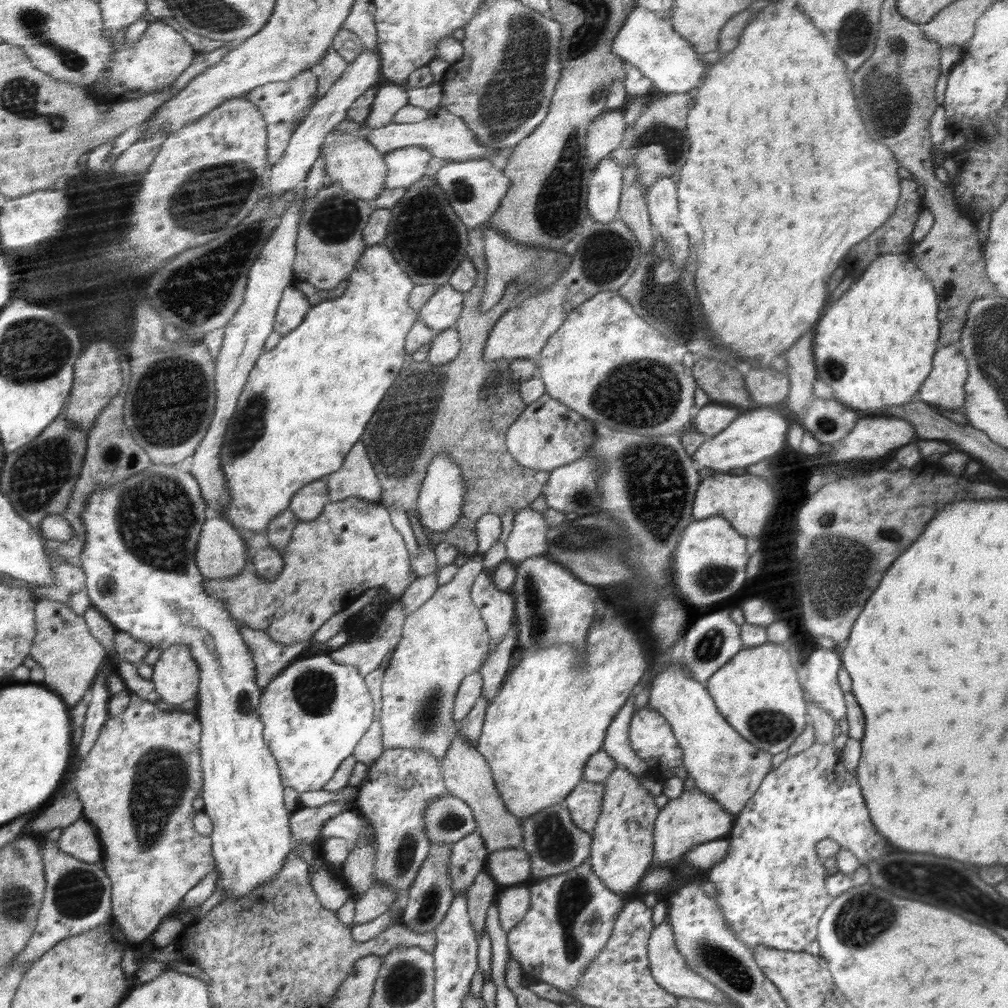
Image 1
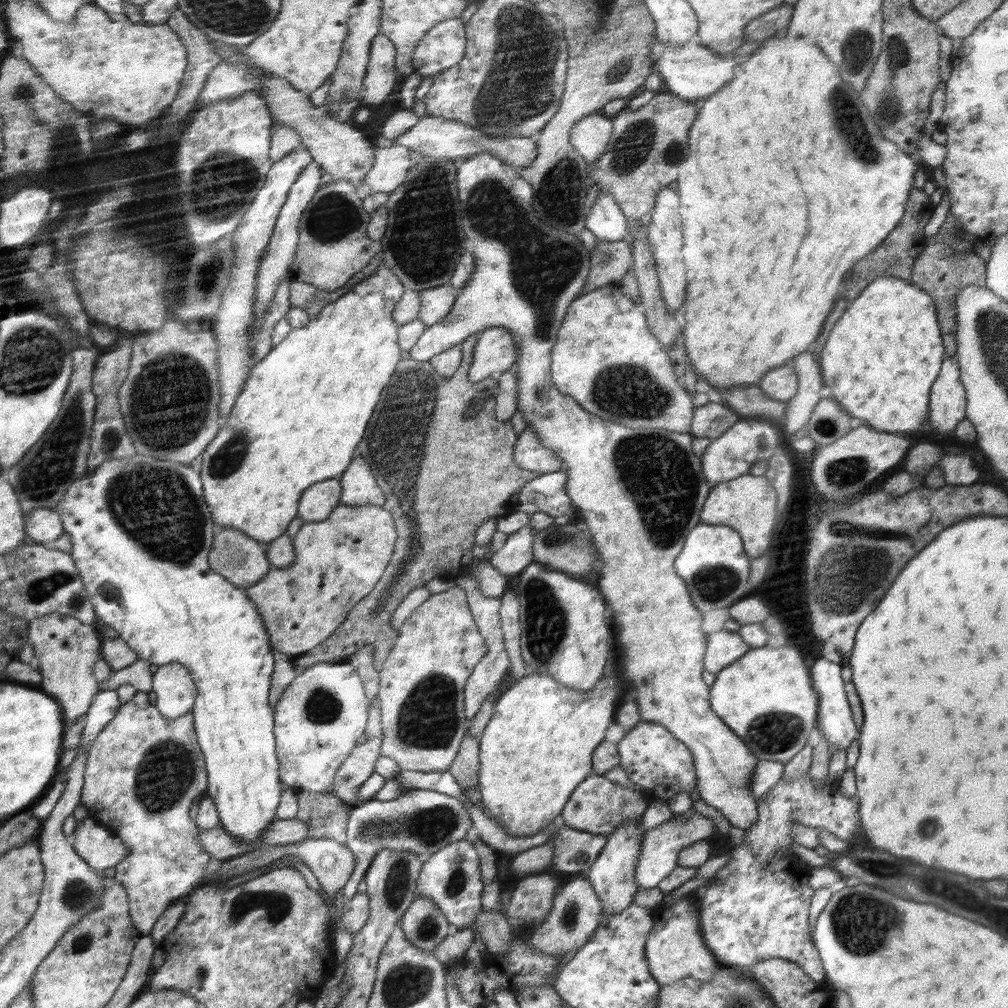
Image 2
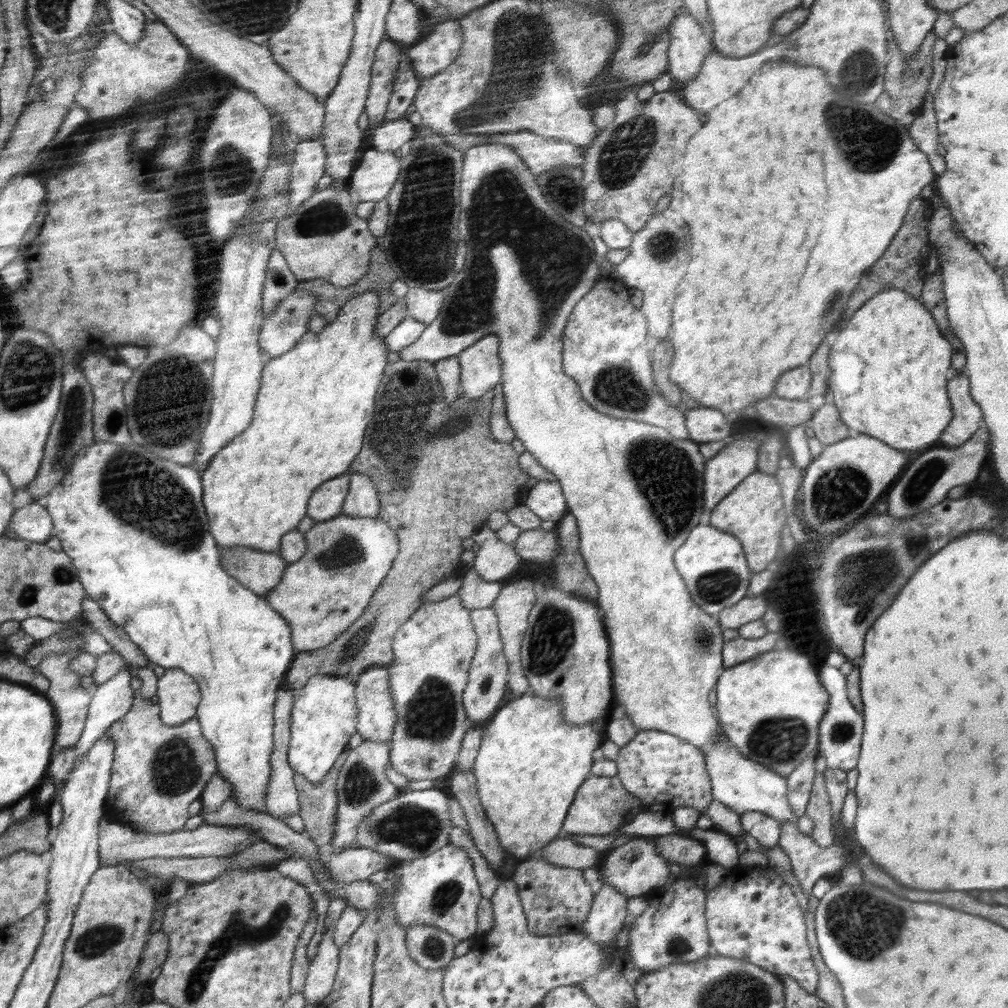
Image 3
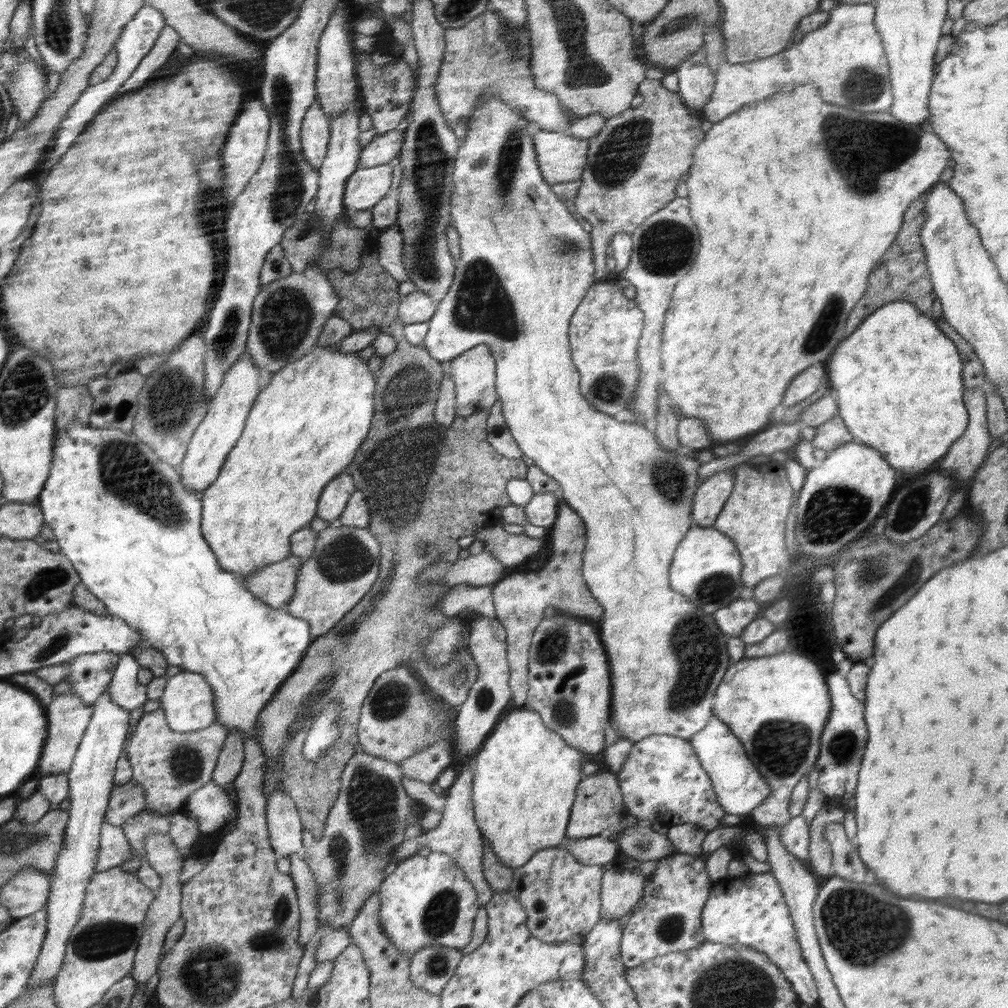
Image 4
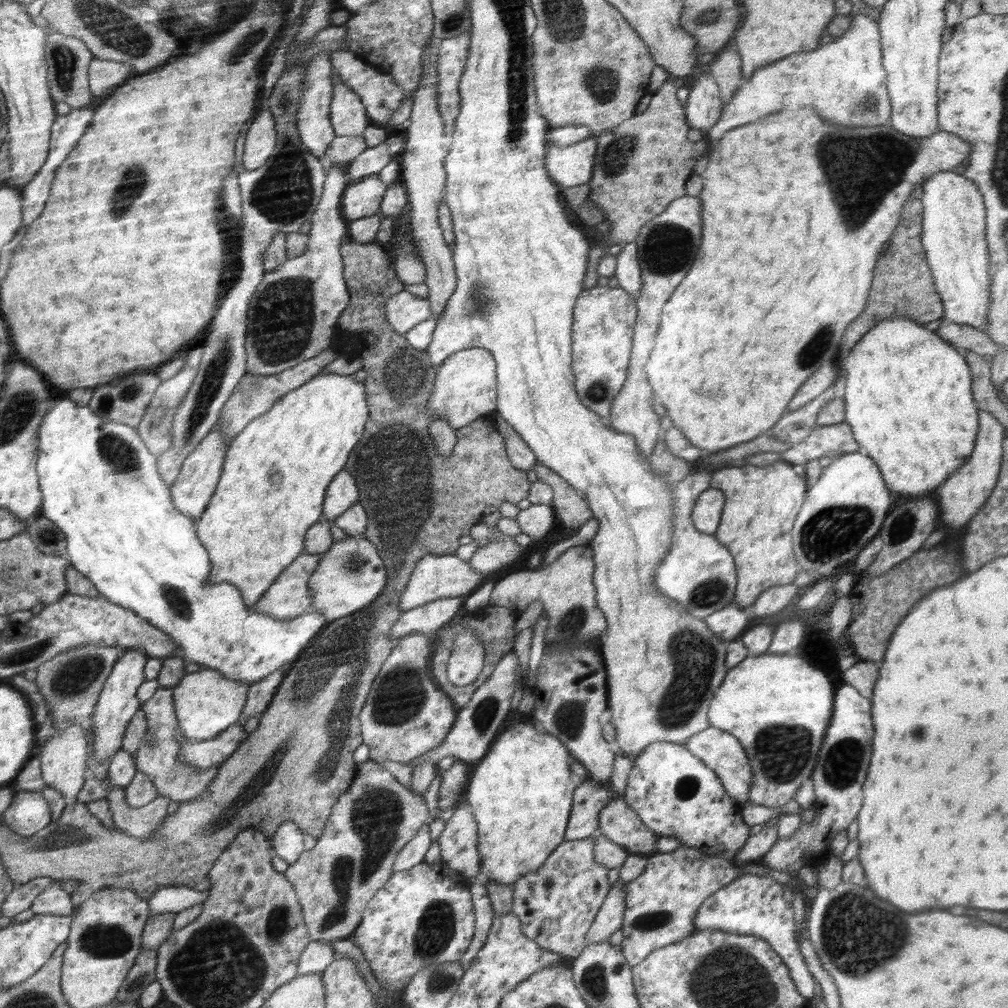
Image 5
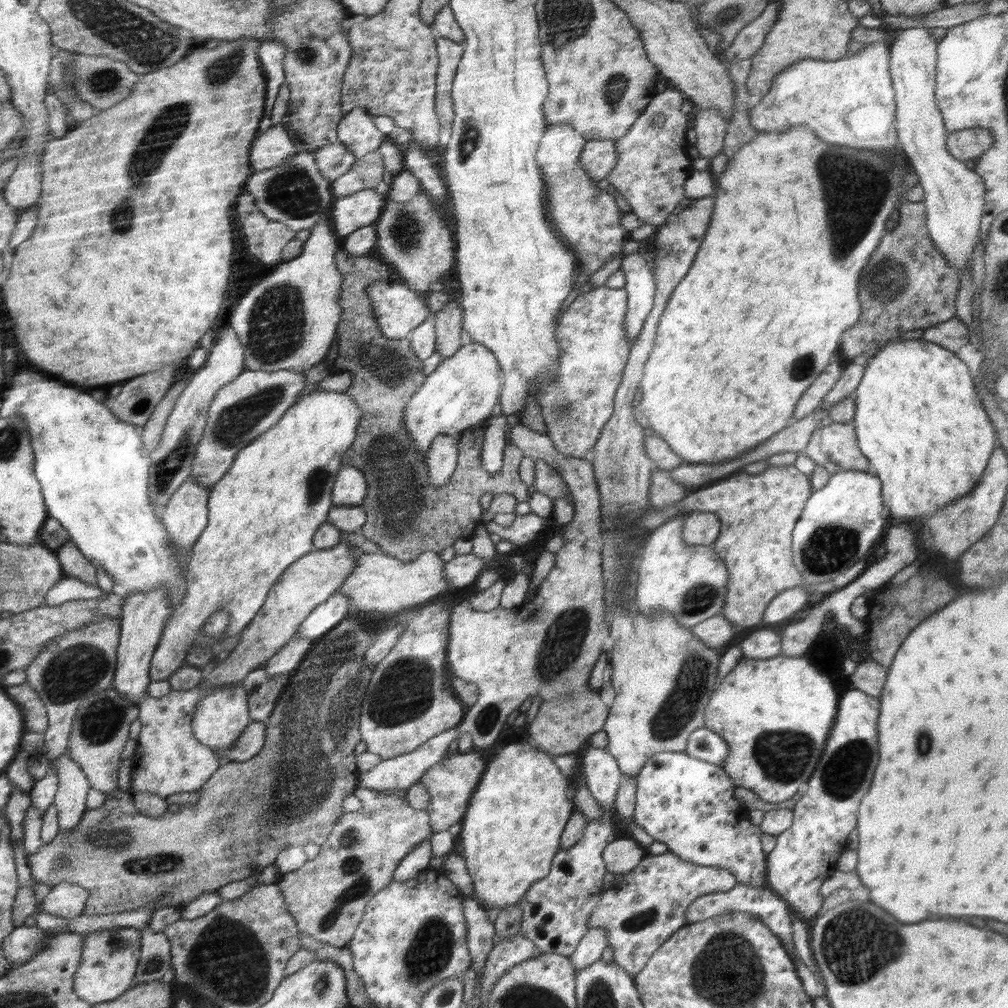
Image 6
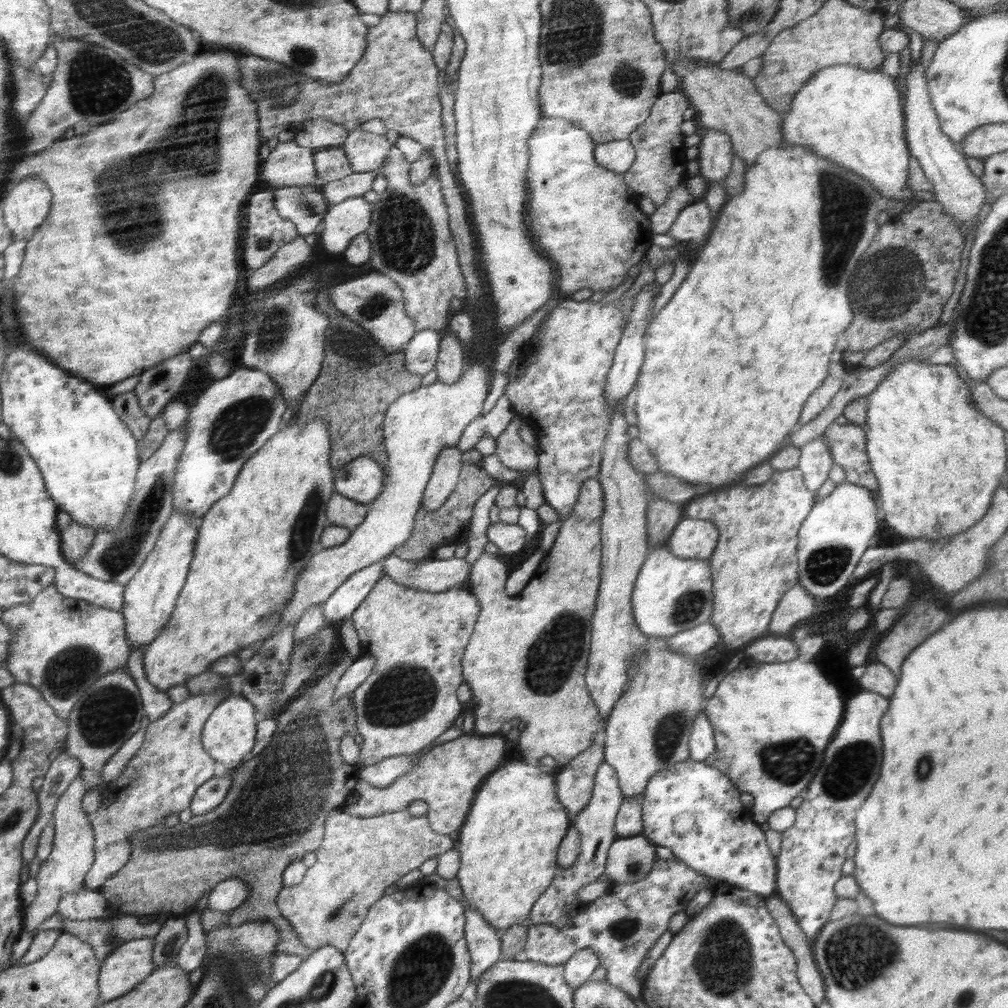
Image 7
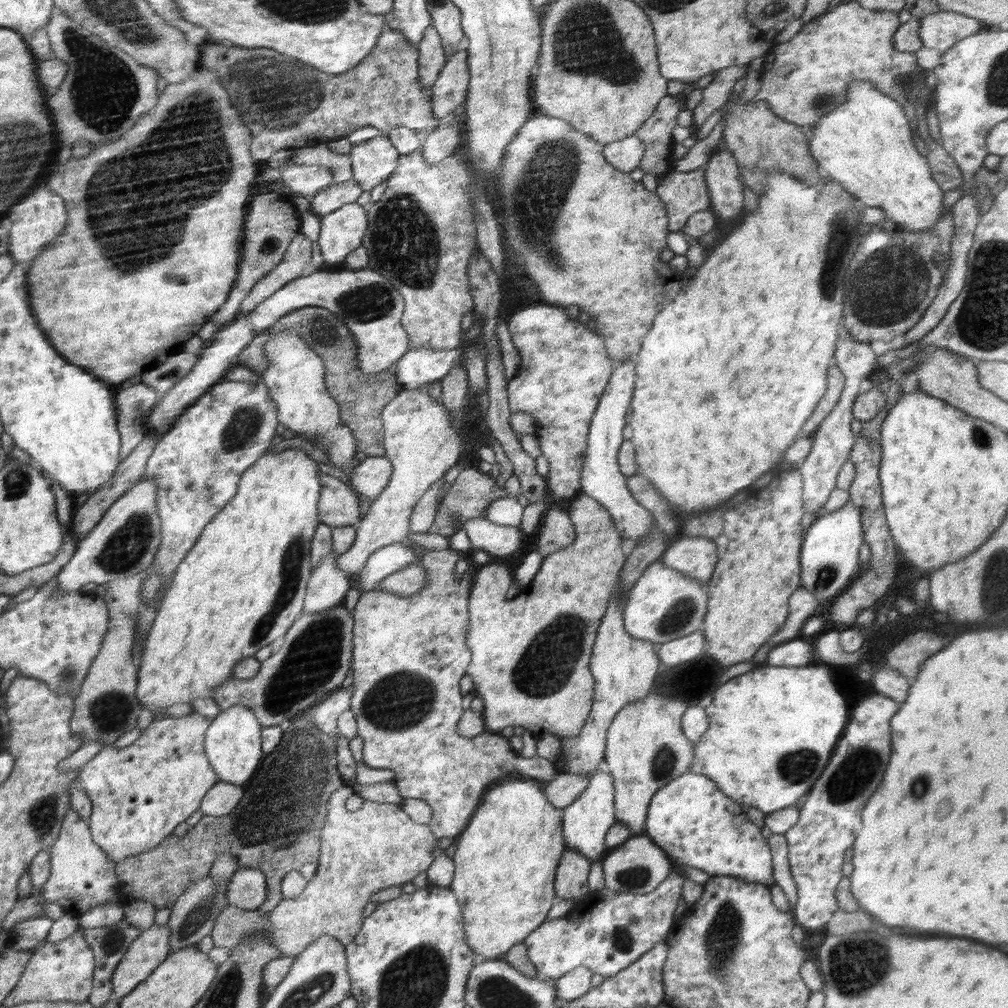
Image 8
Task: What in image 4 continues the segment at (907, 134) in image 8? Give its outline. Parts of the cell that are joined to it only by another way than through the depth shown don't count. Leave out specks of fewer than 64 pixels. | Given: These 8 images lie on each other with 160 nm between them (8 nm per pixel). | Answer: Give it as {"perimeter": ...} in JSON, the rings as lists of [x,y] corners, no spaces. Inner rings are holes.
{"perimeter":[[[842,3],[832,9],[824,26],[805,34],[792,48],[752,63],[722,64],[714,74],[715,87],[702,108],[702,117],[718,122],[742,106],[780,92],[784,86],[792,88],[808,82],[820,88],[826,102],[858,112],[886,111],[893,103],[893,92],[886,52],[874,18],[872,4]]]}

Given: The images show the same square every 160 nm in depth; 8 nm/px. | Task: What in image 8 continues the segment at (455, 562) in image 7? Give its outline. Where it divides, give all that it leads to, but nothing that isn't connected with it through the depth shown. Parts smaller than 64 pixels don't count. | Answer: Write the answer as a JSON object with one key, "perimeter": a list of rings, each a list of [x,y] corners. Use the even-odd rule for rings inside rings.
{"perimeter":[[[421,564],[408,565],[385,576],[375,589],[409,597],[418,594],[425,587],[427,577],[427,570]]]}

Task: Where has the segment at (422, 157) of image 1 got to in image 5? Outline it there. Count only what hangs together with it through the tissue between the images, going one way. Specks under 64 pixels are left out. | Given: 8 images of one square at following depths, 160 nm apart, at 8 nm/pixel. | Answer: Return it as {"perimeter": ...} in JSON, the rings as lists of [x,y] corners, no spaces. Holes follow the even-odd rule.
{"perimeter":[[[373,174],[352,183],[343,196],[343,211],[348,220],[378,215],[378,208],[387,194],[386,184],[379,174]]]}

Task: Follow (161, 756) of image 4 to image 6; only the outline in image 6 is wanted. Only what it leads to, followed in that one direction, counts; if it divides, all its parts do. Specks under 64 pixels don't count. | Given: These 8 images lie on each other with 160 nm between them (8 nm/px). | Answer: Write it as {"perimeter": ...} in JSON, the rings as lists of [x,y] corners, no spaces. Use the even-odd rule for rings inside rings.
{"perimeter":[[[267,720],[264,722],[250,722],[243,733],[236,739],[232,750],[215,751],[220,763],[227,765],[231,762],[244,762],[255,757],[266,742]]]}

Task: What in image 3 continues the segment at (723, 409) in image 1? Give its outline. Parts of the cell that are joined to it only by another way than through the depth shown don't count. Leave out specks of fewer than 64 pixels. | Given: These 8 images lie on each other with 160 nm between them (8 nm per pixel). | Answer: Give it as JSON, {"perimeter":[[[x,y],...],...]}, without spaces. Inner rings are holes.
{"perimeter":[[[696,407],[685,412],[689,440],[696,443],[719,441],[732,436],[731,423],[715,408]]]}

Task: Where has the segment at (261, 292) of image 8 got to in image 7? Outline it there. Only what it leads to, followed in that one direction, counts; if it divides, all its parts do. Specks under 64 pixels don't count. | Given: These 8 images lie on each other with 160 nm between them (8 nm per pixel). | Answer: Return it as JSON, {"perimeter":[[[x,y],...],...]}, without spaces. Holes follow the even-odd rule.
{"perimeter":[[[302,236],[284,245],[267,265],[260,267],[258,270],[251,270],[247,283],[249,290],[258,292],[258,290],[278,282],[280,278],[289,276],[292,272],[298,273],[310,260],[312,248],[304,241]]]}

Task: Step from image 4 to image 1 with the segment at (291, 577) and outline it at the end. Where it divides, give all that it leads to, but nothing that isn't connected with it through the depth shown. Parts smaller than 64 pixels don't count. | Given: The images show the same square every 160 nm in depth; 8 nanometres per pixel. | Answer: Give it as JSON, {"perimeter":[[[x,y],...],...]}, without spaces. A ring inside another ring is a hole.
{"perimeter":[[[221,517],[204,521],[195,563],[206,579],[228,578],[242,572],[247,565],[248,547],[243,531]]]}

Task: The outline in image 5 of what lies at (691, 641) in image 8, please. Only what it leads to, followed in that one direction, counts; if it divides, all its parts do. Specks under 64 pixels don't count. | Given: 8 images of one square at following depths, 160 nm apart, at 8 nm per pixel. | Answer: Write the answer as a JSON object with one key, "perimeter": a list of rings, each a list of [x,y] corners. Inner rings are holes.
{"perimeter":[[[729,605],[710,614],[704,622],[722,640],[733,641],[744,633],[743,630],[747,628],[748,620],[745,610]]]}

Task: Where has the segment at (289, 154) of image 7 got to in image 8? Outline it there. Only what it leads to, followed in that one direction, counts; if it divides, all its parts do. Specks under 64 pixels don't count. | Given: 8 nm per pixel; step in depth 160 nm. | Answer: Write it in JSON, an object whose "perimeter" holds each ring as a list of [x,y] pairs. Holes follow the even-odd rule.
{"perimeter":[[[287,159],[279,162],[278,169],[287,186],[294,192],[300,193],[307,198],[326,189],[332,183],[332,173],[325,166],[306,166],[293,163],[287,165]]]}

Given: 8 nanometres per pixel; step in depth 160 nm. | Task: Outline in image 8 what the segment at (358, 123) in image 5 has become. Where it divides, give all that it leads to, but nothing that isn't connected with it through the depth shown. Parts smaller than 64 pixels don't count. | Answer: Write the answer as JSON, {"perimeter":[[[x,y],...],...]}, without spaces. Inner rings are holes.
{"perimeter":[[[382,135],[354,144],[349,152],[352,177],[370,192],[374,186],[386,182],[398,164],[399,150],[391,139]]]}

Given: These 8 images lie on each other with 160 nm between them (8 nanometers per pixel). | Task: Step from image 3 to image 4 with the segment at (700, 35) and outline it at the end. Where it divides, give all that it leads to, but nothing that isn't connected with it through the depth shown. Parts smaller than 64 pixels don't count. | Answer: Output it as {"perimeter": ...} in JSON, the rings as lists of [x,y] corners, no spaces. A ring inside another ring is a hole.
{"perimeter":[[[703,49],[690,54],[680,62],[675,72],[679,82],[677,92],[682,102],[698,116],[702,116],[702,108],[715,87],[715,75],[709,68],[706,56]]]}

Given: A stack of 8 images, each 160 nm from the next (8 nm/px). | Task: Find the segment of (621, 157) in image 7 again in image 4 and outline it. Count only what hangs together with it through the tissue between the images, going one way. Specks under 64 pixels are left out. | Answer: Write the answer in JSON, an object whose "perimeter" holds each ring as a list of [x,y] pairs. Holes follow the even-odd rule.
{"perimeter":[[[541,129],[532,138],[540,170],[548,183],[553,185],[581,178],[588,160],[588,139]]]}

